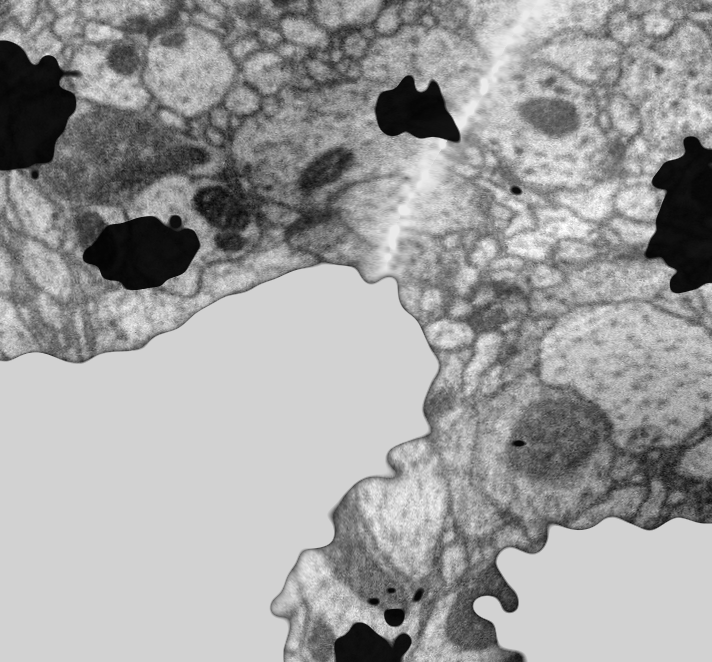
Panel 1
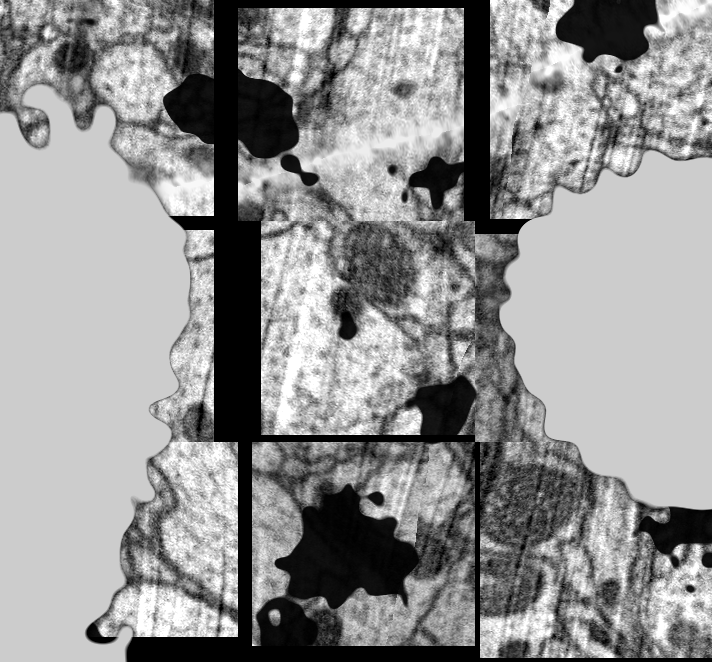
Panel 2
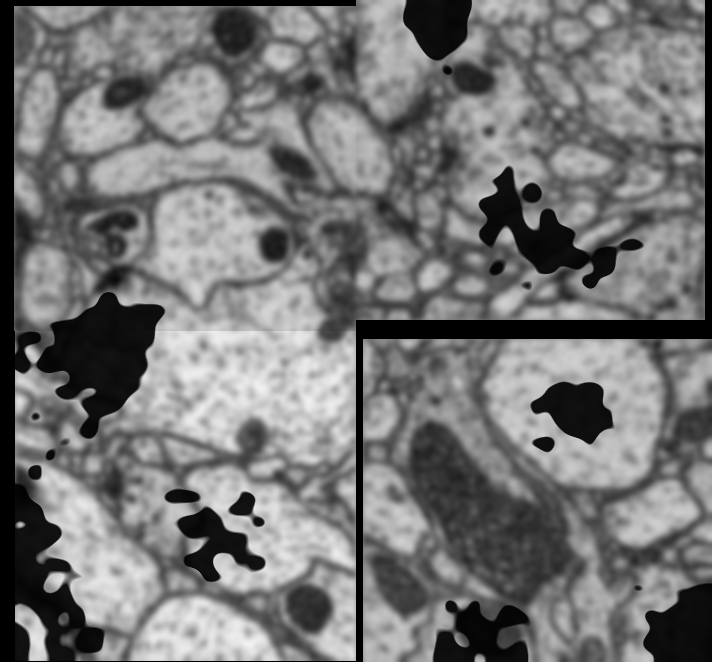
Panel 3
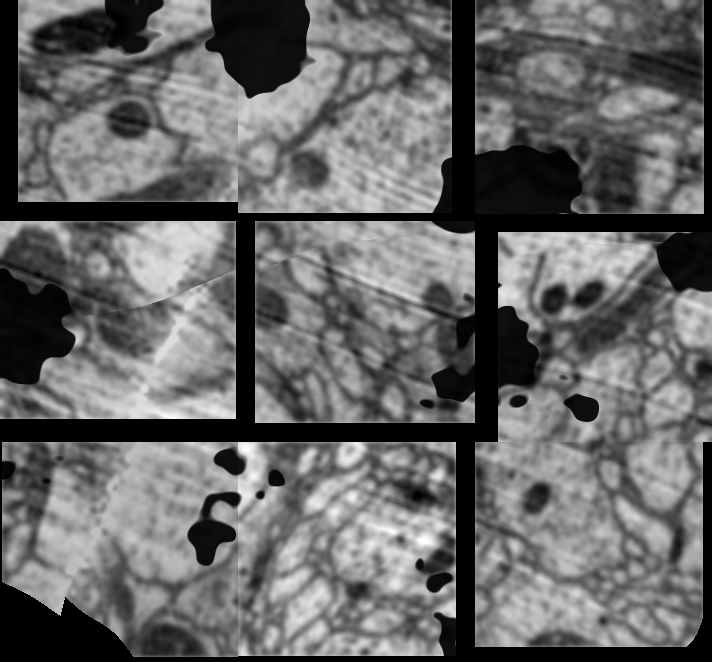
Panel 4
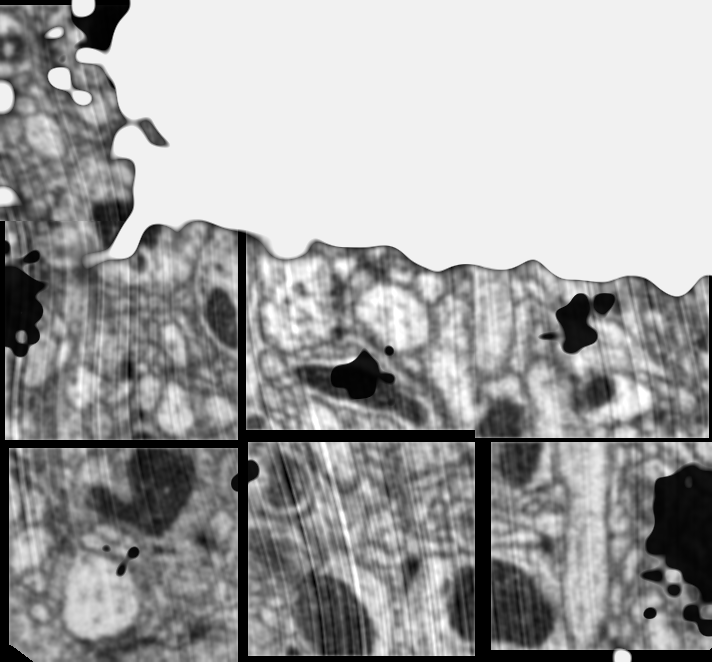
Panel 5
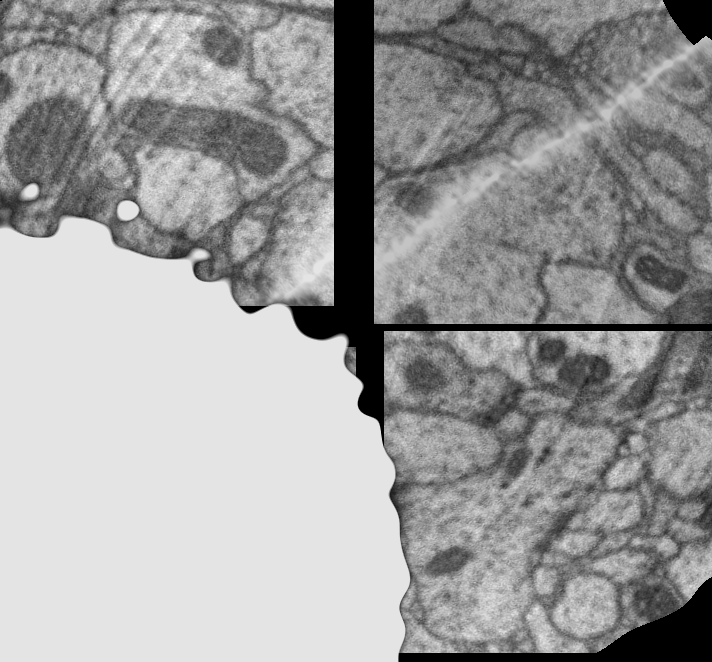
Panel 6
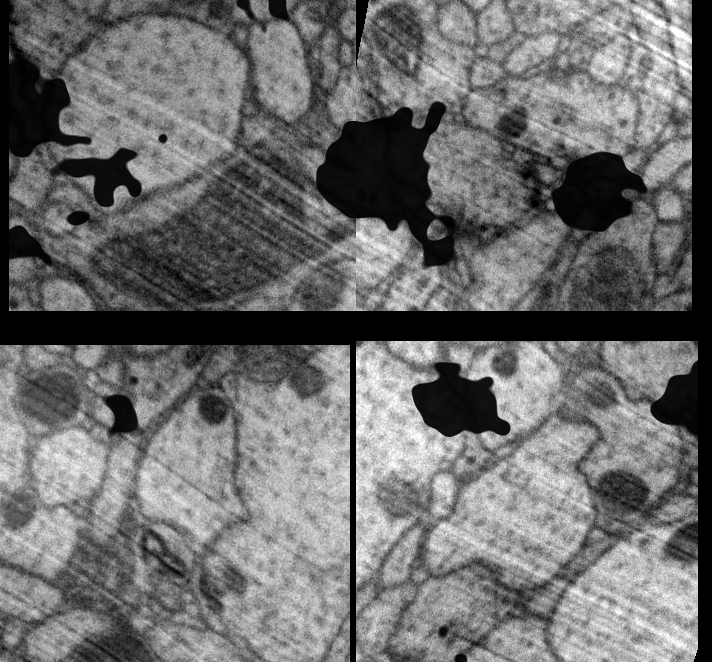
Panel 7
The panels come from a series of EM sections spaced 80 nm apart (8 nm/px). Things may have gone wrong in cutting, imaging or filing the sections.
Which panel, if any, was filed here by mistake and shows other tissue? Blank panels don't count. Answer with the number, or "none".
5

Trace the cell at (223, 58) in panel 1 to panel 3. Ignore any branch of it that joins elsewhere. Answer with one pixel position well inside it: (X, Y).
(188, 103)

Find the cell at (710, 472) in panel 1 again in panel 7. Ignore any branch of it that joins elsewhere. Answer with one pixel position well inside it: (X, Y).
(281, 70)

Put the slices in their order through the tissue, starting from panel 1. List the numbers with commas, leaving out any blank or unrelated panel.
1, 6, 4, 2, 3, 7

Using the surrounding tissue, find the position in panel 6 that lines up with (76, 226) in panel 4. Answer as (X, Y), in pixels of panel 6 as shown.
(119, 118)

